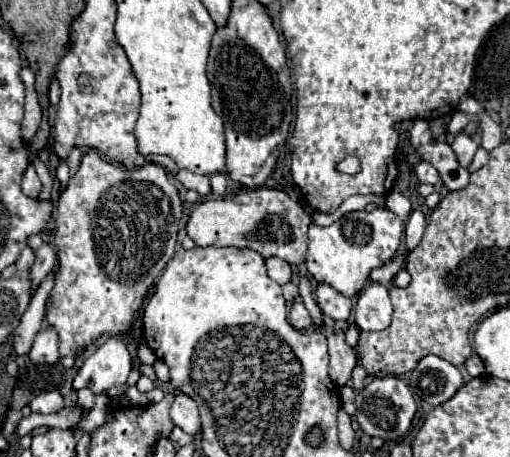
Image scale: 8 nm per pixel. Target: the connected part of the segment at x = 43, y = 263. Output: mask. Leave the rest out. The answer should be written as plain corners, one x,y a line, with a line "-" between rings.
43,243
37,251
35,251
35,265
31,267
31,283
33,289
37,289
37,285
43,281
43,277
55,267
57,263
57,253
49,243

